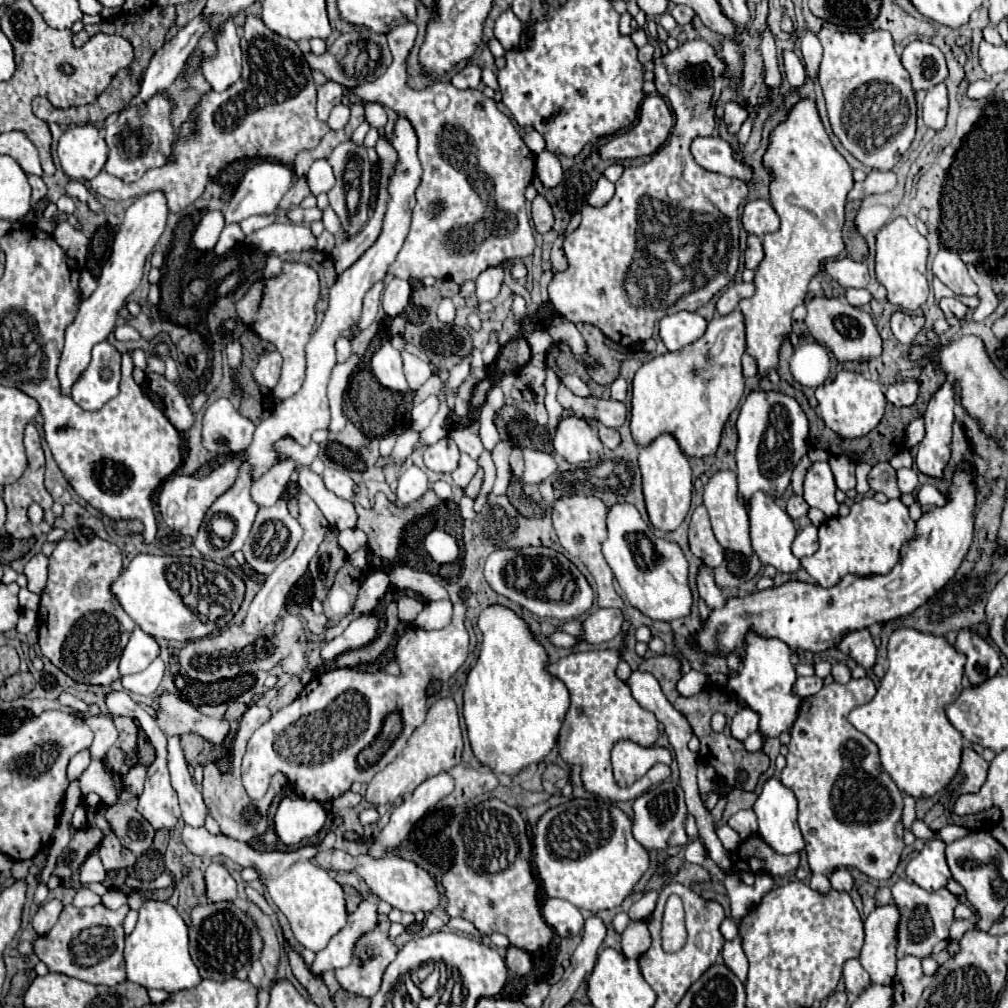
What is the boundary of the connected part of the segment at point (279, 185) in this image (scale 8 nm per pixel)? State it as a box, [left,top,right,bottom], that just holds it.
[225,161,293,223]

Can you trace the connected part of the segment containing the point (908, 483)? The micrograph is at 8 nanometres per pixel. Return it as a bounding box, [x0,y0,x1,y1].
[897,469,919,493]

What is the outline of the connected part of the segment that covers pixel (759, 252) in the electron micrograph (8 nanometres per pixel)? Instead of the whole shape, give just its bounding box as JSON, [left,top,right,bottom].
[745,235,763,269]

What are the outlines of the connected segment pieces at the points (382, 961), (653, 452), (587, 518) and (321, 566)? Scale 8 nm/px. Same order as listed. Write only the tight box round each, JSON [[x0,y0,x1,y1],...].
[[341,921,397,997],[639,433,691,531],[553,495,625,613],[309,529,347,601]]

